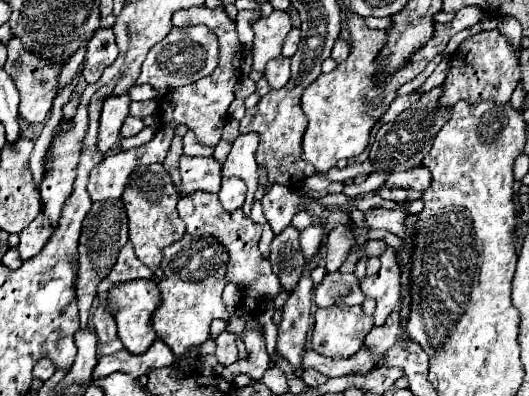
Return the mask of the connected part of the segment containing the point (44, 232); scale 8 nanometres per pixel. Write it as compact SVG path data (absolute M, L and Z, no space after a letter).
M38 215L20 233L20 243L18 243L20 259L28 259L28 257L36 255L44 247L44 243L50 239L50 235L52 235L52 229L48 227L48 223L44 223L44 215Z

